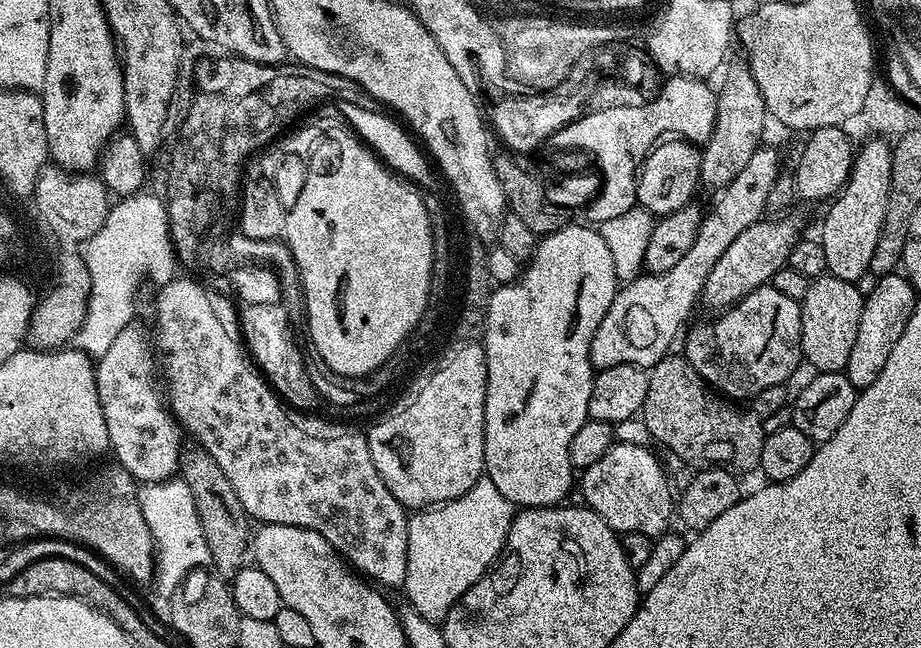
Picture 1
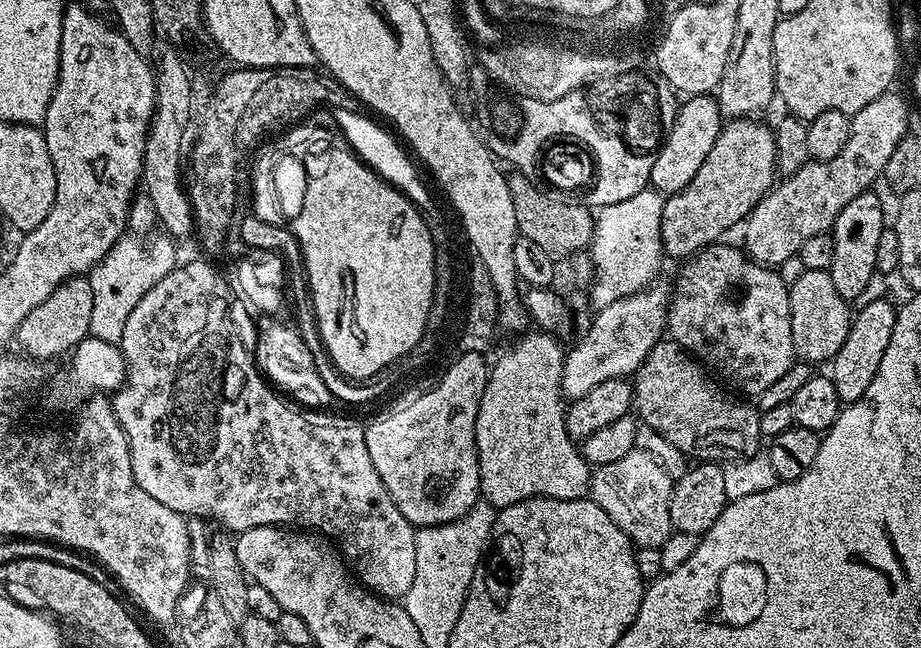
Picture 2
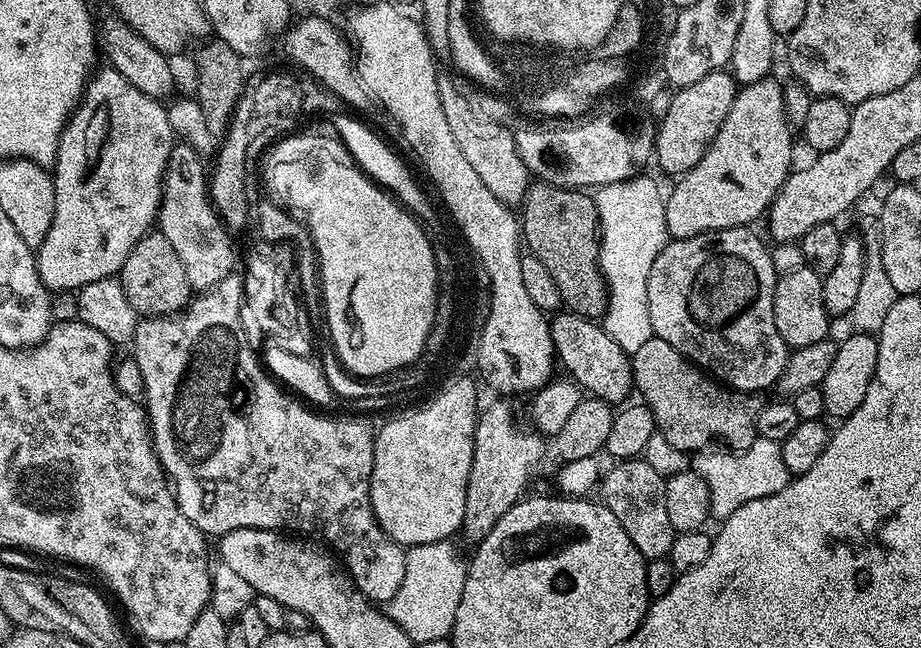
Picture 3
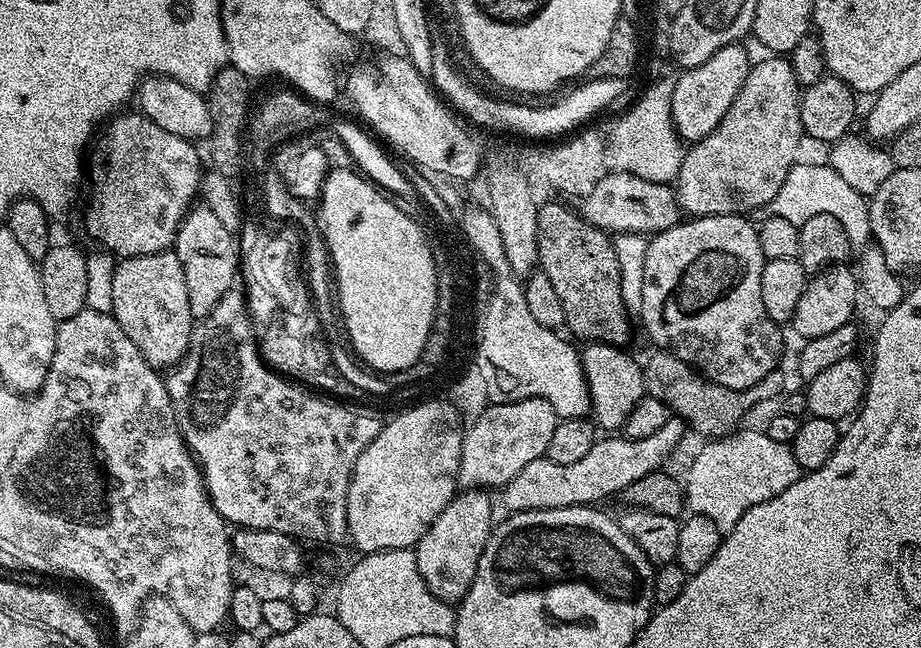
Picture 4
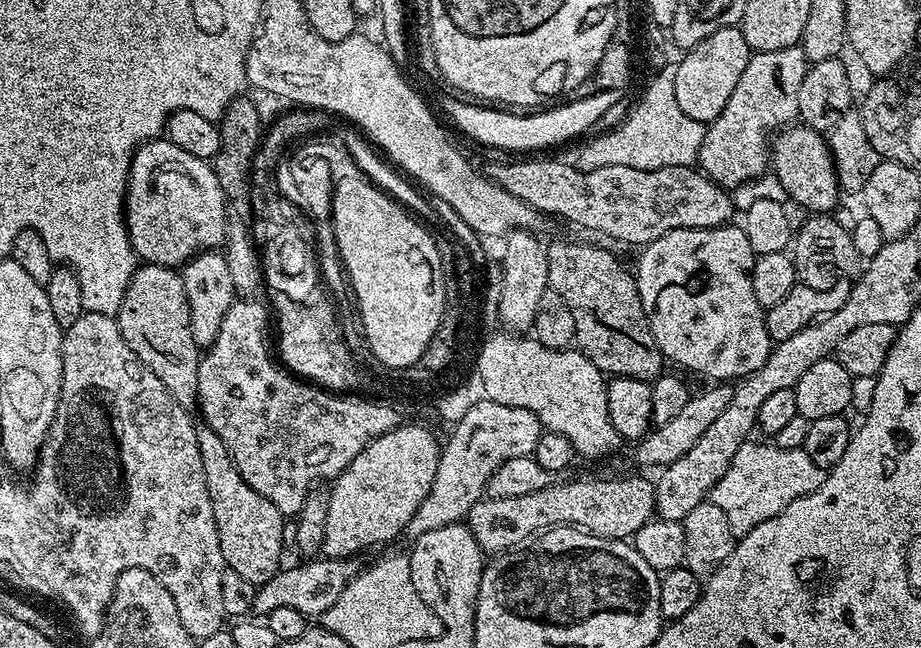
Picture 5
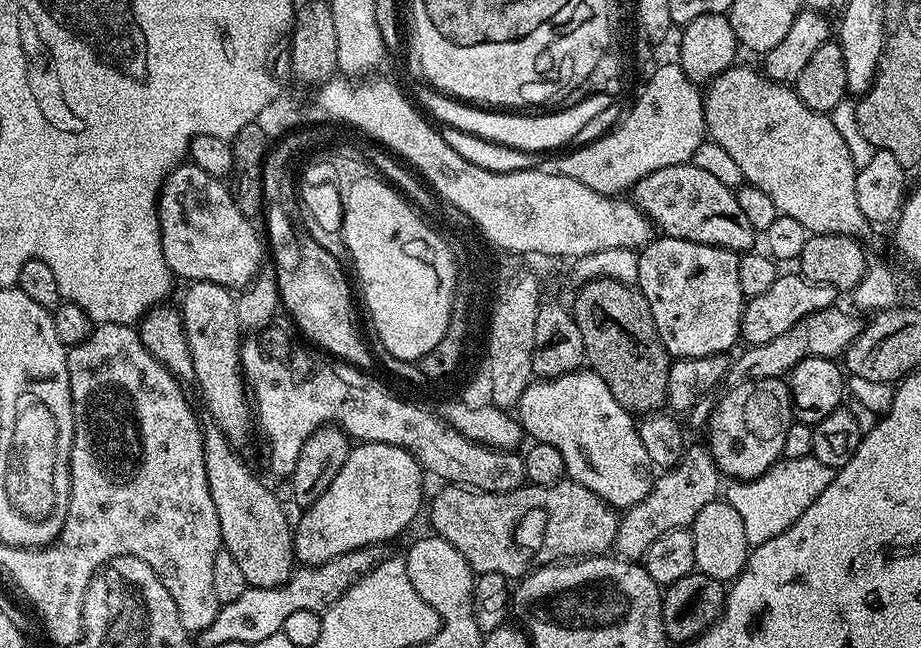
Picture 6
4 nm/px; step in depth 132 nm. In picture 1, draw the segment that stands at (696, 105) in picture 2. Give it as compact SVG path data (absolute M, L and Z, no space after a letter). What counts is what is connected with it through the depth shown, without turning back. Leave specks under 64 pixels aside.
M668 138L657 143L644 157L636 178L636 204L653 217L669 216L693 203L700 183L700 154L697 145L679 138Z

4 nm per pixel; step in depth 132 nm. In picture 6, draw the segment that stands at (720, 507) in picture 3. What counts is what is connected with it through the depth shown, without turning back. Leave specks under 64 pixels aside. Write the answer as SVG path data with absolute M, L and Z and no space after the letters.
M811 455L789 460L781 458L774 466L770 466L770 470L766 470L766 474L758 478L729 483L726 499L742 517L742 527L746 529L746 542L749 546L770 542L770 538L778 538L778 534L794 526L794 522L798 522L798 518L806 514L806 509L814 506L818 494L822 494L822 490L830 486L833 475L833 468L822 466L822 462L818 462Z

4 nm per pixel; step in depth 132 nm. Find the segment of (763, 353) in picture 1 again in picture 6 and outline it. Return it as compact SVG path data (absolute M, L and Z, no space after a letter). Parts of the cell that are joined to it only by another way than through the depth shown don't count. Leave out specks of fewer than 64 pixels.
M661 235L653 239L651 244L644 245L639 258L636 284L646 302L650 302L650 314L654 318L654 326L669 356L685 360L731 353L730 350L735 346L736 340L738 344L741 339L740 319L746 303L742 286L738 286L738 274L733 267L733 253L718 246Z

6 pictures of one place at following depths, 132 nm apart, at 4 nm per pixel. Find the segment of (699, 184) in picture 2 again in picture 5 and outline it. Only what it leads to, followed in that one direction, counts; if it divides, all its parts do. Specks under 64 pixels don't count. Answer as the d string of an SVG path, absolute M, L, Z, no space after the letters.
M799 46L753 52L750 62L746 62L746 70L742 70L742 78L738 78L738 86L734 86L734 94L730 94L730 102L726 102L722 114L706 127L698 159L699 171L725 190L733 190L740 183L767 173L770 137L799 117L798 90L802 90L802 78L806 78L809 67Z

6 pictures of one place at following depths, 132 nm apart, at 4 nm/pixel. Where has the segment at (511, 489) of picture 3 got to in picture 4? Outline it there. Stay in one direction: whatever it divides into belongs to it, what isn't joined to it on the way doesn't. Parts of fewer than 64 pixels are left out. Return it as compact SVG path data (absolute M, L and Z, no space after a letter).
M460 490L456 497L438 514L438 518L422 534L415 546L418 574L426 582L429 590L440 600L459 602L470 590L476 573L478 558L490 538L494 527L492 520L492 500L484 490Z

